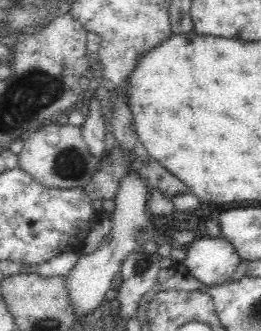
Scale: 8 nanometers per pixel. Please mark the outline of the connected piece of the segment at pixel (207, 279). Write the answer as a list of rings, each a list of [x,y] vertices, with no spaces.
[[[200,238],[188,245],[186,258],[181,261],[178,268],[188,270],[188,273],[206,286],[220,285],[232,279],[232,275],[242,262],[242,257],[226,238]]]

